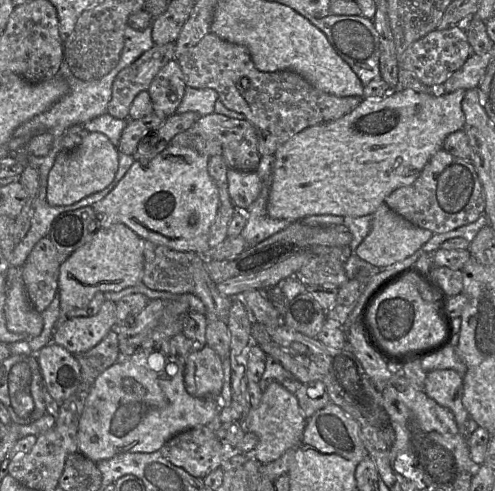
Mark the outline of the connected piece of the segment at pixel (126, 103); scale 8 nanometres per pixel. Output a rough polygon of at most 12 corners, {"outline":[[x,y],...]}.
{"outline":[[154,45],[115,78],[107,114],[127,120],[135,97],[175,60]]}

